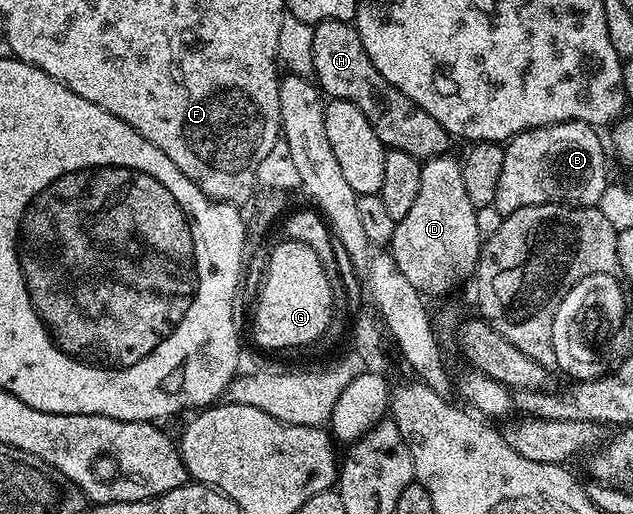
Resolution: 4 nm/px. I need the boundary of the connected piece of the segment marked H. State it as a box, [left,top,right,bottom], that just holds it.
[312,20,452,160]

